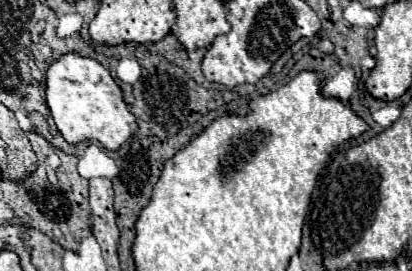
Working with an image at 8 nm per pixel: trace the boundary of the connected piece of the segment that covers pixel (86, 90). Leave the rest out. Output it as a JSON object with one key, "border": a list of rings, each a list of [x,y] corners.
{"border":[[[67,52],[47,68],[45,98],[55,126],[69,144],[97,140],[107,150],[117,150],[137,130],[135,116],[123,100],[117,80],[101,62],[79,52]]]}

